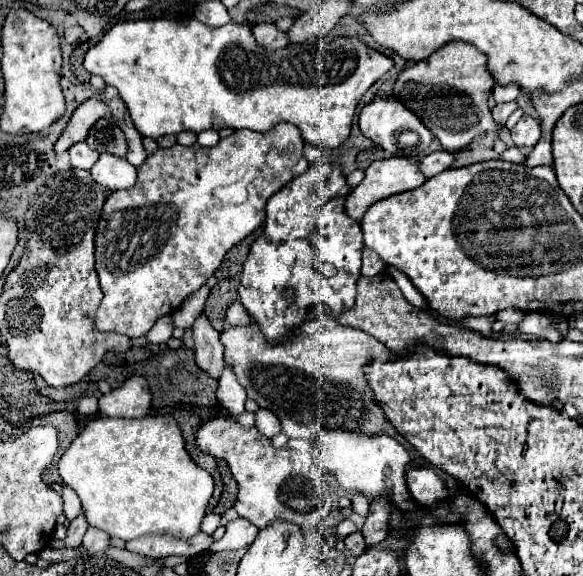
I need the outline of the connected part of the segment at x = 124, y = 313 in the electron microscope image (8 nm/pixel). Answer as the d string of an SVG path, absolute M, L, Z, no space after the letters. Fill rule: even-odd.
M275 125L275 129L271 129L271 131L267 131L267 133L257 133L257 131L235 131L235 133L233 133L233 135L229 135L229 137L225 137L225 139L221 139L221 141L219 141L219 143L217 143L217 145L213 145L213 147L201 147L201 145L199 145L199 143L195 143L195 145L191 145L191 147L183 147L183 145L175 145L175 147L173 147L173 149L157 149L157 151L155 151L155 153L153 153L153 155L149 155L149 157L147 157L147 161L145 161L145 163L143 163L143 165L141 165L141 167L137 167L137 183L135 183L135 187L131 187L131 189L125 189L125 191L111 191L111 193L109 193L109 195L107 195L107 199L105 199L105 203L103 203L103 209L101 209L101 217L99 217L99 223L97 223L97 231L95 231L95 271L97 271L97 277L99 277L99 285L101 285L101 291L103 291L103 301L101 301L101 305L99 305L99 309L97 309L97 313L95 313L95 321L93 321L93 325L95 325L95 329L97 329L97 331L113 331L113 333L123 333L123 335L127 335L127 337L131 337L131 339L135 339L135 337L141 337L141 335L147 335L147 331L149 331L149 329L151 329L151 327L153 327L153 325L155 325L155 321L157 321L157 319L159 319L159 317L163 317L163 315L171 315L171 313L173 313L173 311L175 311L175 309L177 309L177 307L179 307L179 305L181 305L181 303L183 303L183 299L185 299L185 297L189 297L189 295L191 295L191 293L193 293L193 291L197 291L197 289L199 289L199 287L201 287L201 285L205 285L205 283L207 283L207 279L209 279L209 277L211 277L211 275L213 275L213 273L215 273L215 271L217 271L217 269L219 269L219 267L221 267L221 263L223 263L223 259L225 259L225 253L227 253L227 251L229 251L229 249L231 249L231 247L233 247L233 245L237 245L237 243L241 243L241 241L243 241L243 239L245 239L245 237L247 237L247 235L251 235L251 233L253 233L253 231L255 231L255 229L257 229L257 227L259 227L259 225L261 225L261 223L263 223L263 221L265 221L265 203L267 203L267 199L269 199L269 197L271 197L271 195L273 195L273 193L277 193L277 191L279 191L279 189L281 189L281 187L285 187L285 185L287 185L287 183L289 183L289 181L291 181L291 179L295 179L295 177L297 177L297 175L301 175L301 173L305 173L305 169L307 169L307 167L309 167L309 163L307 163L307 159L305 159L305 157L303 157L303 145L305 145L305 143L303 143L303 139L301 139L301 137L299 137L299 129L295 129L295 125ZM165 161L167 161L167 167L171 167L171 165L173 165L173 167L171 167L171 169L173 169L173 173L177 173L177 177L179 177L179 179L177 179L177 183L175 183L175 185L173 185L173 187L169 187L169 185L167 185L167 183L165 183L165 175L163 175L163 171L165 171Z

